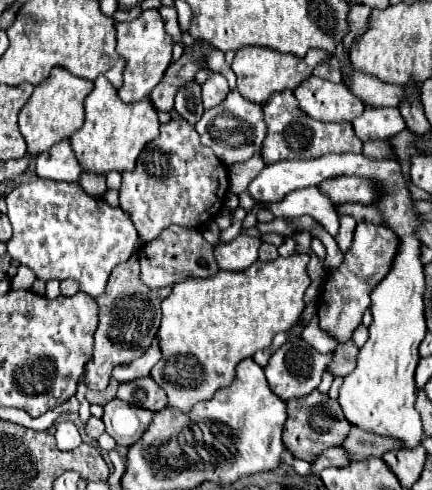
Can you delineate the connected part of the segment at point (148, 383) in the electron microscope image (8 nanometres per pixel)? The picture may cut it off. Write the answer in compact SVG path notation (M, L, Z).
M151 376L119 384L117 398L125 400L133 406L153 410L153 412L159 412L167 406L167 396L163 394L163 388Z

